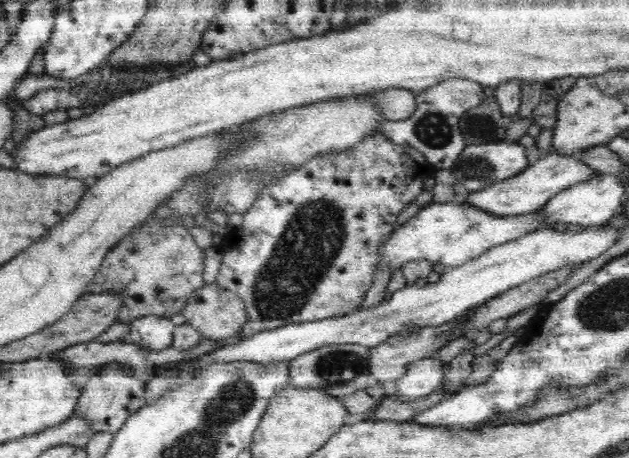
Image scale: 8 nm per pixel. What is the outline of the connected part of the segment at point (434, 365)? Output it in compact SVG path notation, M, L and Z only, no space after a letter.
M436 357L409 364L403 376L395 378L395 395L405 400L429 396L433 390L443 386L445 368L446 365Z

